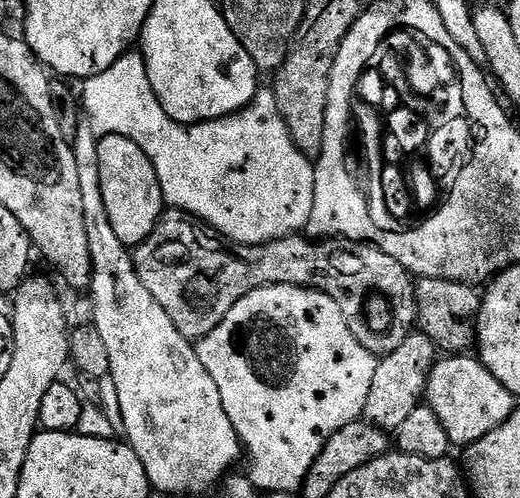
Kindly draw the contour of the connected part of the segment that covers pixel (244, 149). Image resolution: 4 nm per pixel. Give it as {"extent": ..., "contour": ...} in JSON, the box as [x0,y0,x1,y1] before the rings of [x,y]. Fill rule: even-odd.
{"extent":[81,50,314,245],"contour":[[[138,50],[125,52],[116,63],[108,66],[108,70],[90,77],[81,88],[84,120],[95,137],[123,136],[136,142],[154,167],[163,201],[170,208],[178,208],[193,216],[219,237],[227,236],[231,245],[270,244],[273,240],[284,240],[301,233],[309,225],[314,205],[314,164],[293,141],[273,91],[258,91],[247,108],[222,120],[189,126],[178,124],[164,114],[164,106],[160,106],[152,82],[148,82],[146,59]]]}

